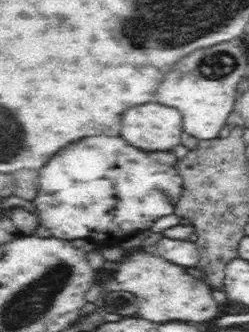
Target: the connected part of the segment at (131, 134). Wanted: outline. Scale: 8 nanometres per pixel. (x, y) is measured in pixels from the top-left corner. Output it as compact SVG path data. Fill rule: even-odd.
M146 103L124 113L122 137L134 147L170 152L181 144L182 115L174 107Z

